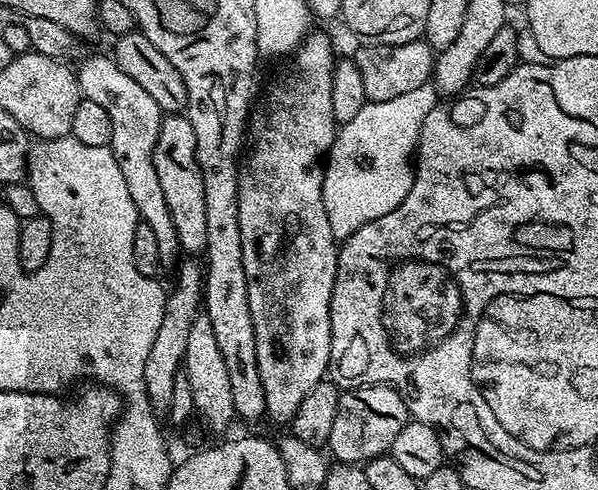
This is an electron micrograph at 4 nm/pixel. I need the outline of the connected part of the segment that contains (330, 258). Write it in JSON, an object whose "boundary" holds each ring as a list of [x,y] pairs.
{"boundary":[[[310,33],[303,39],[299,47],[291,56],[292,72],[285,79],[280,79],[268,91],[264,99],[264,112],[253,118],[250,123],[250,139],[252,135],[252,148],[247,151],[239,168],[240,184],[238,185],[238,229],[242,229],[242,269],[246,273],[246,285],[248,286],[248,300],[250,301],[250,317],[254,325],[254,341],[256,342],[256,360],[258,361],[258,377],[262,381],[262,389],[266,392],[269,404],[276,407],[288,407],[289,414],[295,414],[302,401],[306,399],[306,393],[314,389],[329,374],[328,362],[330,361],[330,341],[332,330],[330,329],[330,301],[334,293],[334,281],[336,280],[336,266],[338,265],[338,240],[330,229],[330,220],[326,217],[326,205],[322,197],[324,188],[324,164],[328,150],[336,140],[338,130],[333,114],[333,102],[331,100],[332,71],[338,60],[337,53],[332,52],[332,43],[324,35]]]}

